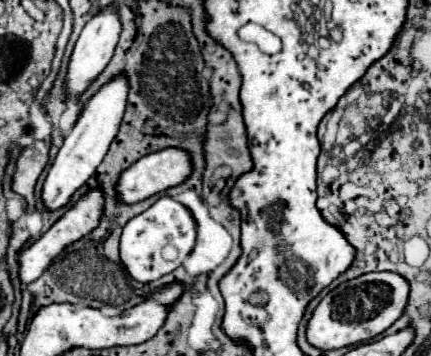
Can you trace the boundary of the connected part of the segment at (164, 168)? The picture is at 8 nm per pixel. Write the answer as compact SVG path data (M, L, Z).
M165 147L161 151L149 153L145 157L141 157L135 165L131 165L119 179L119 199L123 203L137 203L143 201L155 193L161 193L169 187L177 187L181 183L185 183L189 179L189 175L193 173L193 165L191 165L191 155L187 151L181 151L181 147Z

